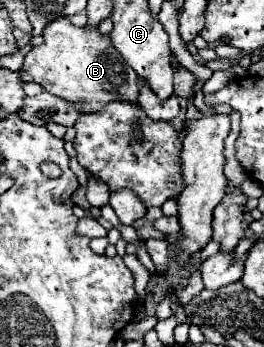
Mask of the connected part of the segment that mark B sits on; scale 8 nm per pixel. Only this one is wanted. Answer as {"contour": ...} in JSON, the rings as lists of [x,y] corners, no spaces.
{"contour":[[[57,18],[45,28],[43,38],[45,42],[41,46],[35,46],[25,54],[21,68],[23,82],[41,84],[53,96],[75,104],[81,114],[95,114],[113,100],[137,104],[139,76],[123,62],[109,36],[99,34],[99,30],[77,28],[69,22],[69,18]]]}

